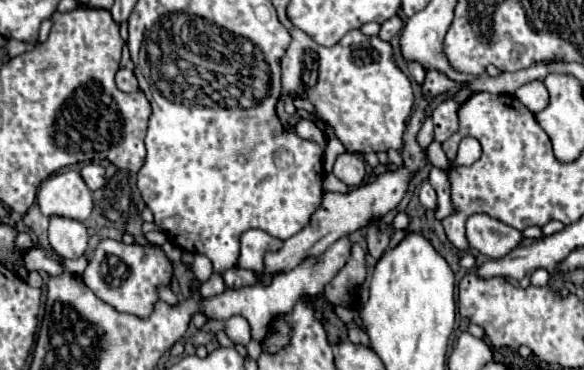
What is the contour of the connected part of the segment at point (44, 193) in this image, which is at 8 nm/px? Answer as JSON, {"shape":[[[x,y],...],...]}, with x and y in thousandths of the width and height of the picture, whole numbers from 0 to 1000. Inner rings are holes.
{"shape":[[[111,462],[70,495],[63,554],[77,586],[146,597],[159,565],[159,527],[132,462]]]}

